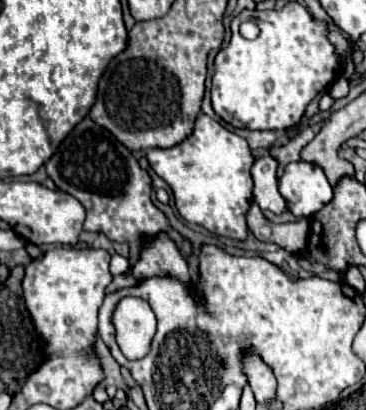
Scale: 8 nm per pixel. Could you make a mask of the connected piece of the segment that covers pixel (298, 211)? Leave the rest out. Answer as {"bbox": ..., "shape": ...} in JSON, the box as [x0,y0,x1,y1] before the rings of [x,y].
{"bbox":[280,160,332,218],"shape":[[[300,160],[286,166],[280,182],[280,194],[294,216],[306,218],[330,202],[332,186],[320,166]]]}

